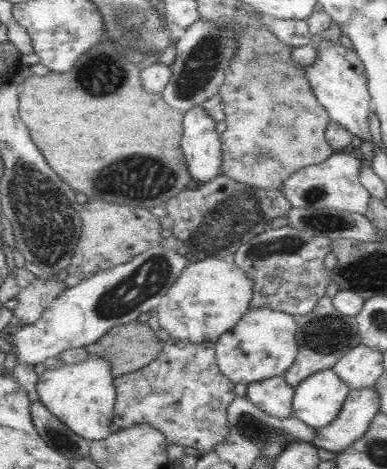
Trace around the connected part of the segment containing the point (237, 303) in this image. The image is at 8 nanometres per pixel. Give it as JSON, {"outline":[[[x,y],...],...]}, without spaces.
{"outline":[[[208,257],[184,268],[176,284],[157,308],[158,322],[171,336],[192,343],[212,341],[226,334],[240,322],[251,308],[255,284],[234,259]]]}

